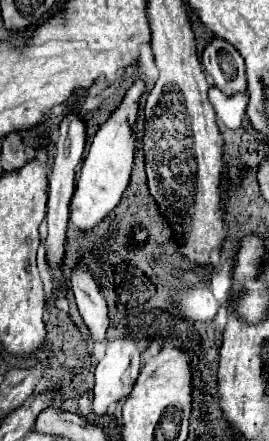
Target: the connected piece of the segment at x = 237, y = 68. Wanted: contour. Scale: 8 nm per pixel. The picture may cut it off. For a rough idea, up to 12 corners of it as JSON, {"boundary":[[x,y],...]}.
{"boundary":[[212,40],[202,64],[226,96],[246,92],[244,58]]}

